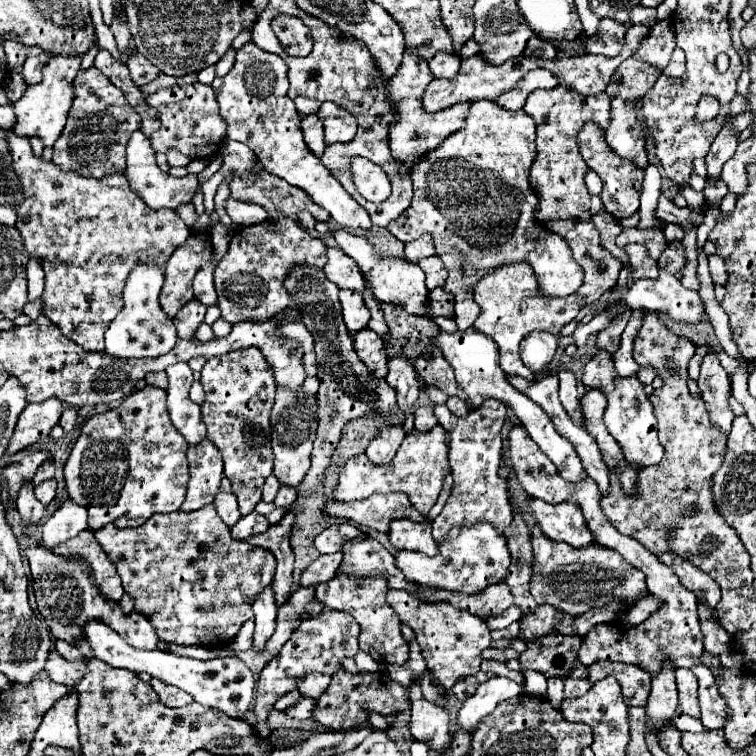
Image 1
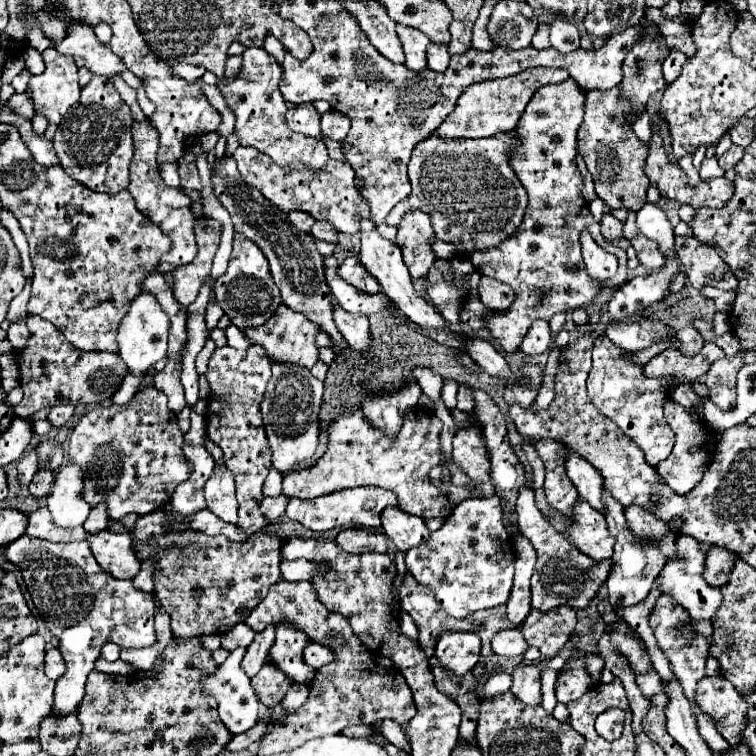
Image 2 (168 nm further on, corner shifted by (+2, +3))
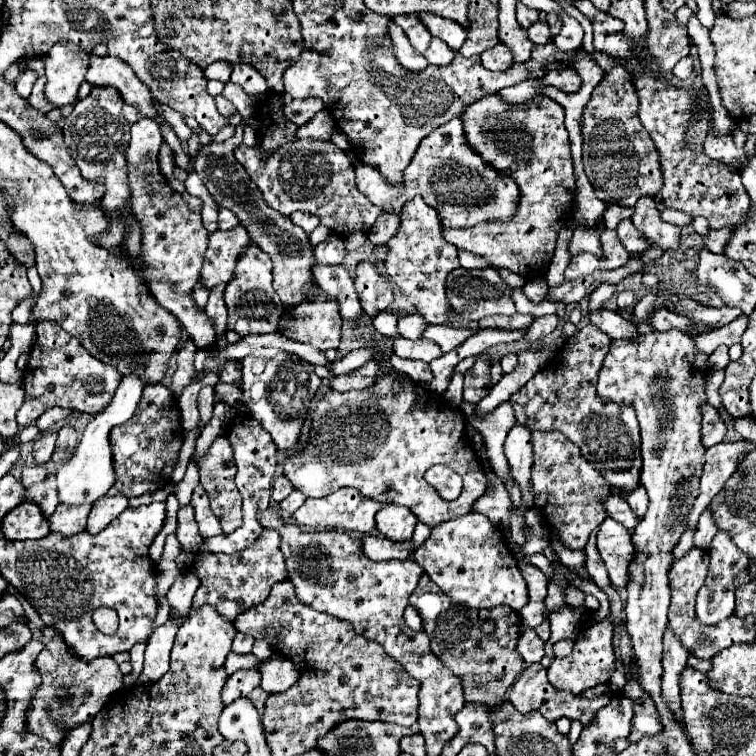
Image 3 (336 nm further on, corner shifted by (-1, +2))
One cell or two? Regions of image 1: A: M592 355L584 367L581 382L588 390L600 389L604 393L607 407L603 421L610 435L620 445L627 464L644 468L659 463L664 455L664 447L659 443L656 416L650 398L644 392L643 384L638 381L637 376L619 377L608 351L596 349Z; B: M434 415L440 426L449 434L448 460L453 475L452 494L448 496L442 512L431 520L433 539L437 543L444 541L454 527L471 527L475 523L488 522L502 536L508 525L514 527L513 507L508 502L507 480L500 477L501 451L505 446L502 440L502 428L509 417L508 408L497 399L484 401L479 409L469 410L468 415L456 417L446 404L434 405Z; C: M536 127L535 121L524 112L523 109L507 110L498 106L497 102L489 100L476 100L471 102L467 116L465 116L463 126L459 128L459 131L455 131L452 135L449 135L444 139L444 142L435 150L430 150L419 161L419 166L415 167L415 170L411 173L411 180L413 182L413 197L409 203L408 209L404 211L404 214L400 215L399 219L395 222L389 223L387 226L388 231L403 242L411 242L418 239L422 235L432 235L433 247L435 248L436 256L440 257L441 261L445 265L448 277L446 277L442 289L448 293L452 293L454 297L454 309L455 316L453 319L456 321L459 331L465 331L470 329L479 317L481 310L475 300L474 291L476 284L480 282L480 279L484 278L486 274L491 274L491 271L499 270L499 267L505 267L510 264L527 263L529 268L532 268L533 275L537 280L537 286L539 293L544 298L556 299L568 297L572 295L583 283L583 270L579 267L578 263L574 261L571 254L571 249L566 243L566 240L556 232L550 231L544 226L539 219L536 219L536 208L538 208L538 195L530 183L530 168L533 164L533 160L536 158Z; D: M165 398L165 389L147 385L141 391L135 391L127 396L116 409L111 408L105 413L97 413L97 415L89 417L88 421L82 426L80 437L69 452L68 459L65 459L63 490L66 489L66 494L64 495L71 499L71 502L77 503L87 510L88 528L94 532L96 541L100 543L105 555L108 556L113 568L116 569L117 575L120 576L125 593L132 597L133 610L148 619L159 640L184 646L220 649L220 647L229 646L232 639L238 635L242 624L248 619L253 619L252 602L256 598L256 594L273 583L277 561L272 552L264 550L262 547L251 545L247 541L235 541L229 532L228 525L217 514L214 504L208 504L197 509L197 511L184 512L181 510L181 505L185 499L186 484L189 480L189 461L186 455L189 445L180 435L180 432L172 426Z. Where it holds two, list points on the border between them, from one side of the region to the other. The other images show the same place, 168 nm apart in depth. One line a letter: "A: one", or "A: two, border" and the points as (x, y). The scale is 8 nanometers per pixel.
A: one
B: one
C: one
D: two, border (181, 510), (152, 515), (137, 526), (119, 527), (104, 525), (92, 531)

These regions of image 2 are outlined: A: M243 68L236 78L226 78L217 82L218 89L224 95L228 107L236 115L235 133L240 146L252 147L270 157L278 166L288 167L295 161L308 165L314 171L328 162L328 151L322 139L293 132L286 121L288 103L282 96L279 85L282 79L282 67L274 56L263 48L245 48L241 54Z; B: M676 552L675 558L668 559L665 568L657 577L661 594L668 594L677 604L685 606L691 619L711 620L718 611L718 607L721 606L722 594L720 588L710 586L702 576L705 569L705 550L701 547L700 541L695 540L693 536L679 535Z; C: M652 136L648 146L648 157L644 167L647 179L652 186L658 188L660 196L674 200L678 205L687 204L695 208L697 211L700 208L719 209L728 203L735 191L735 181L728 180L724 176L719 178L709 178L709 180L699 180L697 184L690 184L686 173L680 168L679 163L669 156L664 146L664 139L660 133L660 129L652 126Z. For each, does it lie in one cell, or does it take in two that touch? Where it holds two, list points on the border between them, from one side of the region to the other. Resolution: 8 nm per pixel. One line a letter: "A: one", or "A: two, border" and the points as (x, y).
A: one
B: one
C: one

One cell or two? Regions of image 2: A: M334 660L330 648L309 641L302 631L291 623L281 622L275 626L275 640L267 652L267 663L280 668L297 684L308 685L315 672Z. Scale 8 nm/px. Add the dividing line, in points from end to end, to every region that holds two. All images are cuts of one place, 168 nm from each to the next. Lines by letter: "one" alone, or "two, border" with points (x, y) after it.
A: two, border (309, 641), (301, 654), (302, 658), (315, 670)

